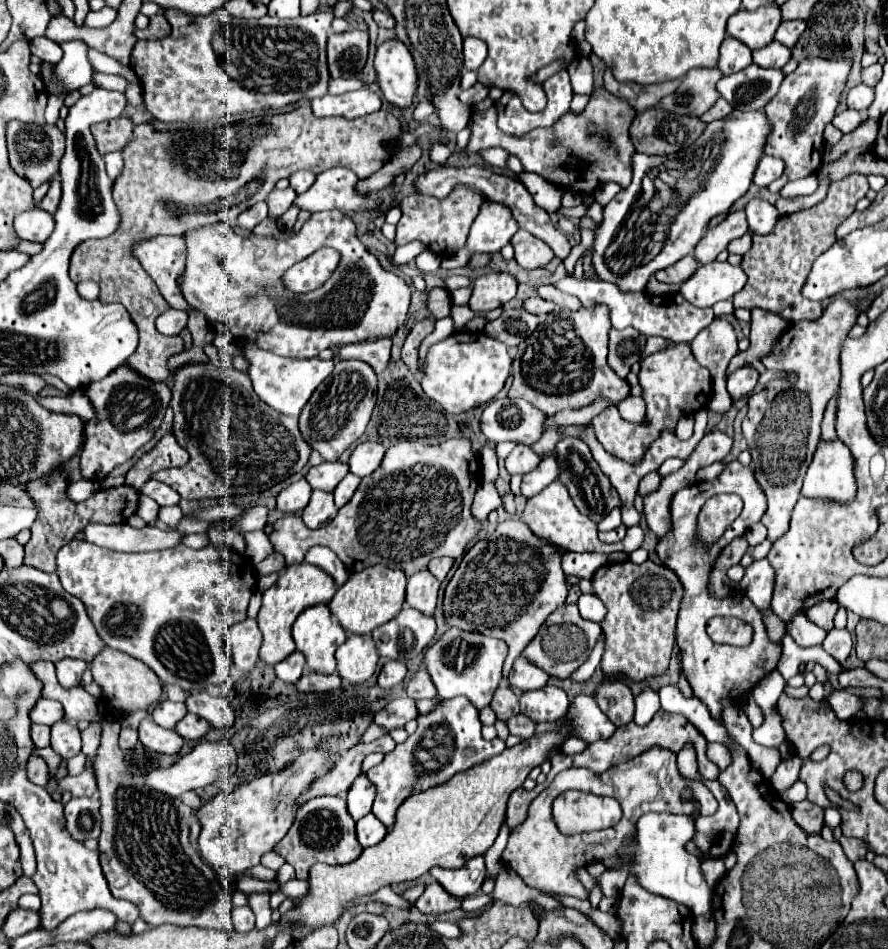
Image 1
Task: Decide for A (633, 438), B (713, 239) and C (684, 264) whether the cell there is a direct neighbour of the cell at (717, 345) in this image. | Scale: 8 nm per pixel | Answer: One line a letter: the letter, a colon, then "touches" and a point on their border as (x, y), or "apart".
A: touches (707, 368)
B: apart
C: apart

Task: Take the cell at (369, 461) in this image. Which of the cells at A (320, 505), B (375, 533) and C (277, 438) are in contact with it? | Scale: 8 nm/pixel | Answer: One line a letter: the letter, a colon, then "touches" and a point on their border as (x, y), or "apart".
A: apart
B: touches (377, 467)
C: apart

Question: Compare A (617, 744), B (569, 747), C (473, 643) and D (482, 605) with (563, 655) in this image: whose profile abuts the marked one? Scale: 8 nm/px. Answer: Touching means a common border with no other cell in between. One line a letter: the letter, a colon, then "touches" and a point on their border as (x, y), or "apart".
A: apart
B: apart
C: apart
D: touches (542, 625)

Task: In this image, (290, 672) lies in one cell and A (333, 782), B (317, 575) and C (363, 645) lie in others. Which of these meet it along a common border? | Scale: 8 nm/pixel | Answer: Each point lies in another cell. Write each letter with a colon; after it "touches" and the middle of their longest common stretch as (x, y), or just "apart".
A: apart
B: touches (284, 658)
C: apart

